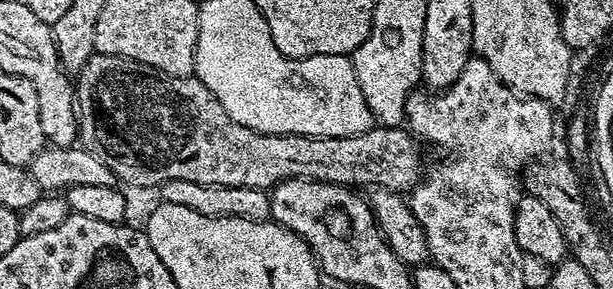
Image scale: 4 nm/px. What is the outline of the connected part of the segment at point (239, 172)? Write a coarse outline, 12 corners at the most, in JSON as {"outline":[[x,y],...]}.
{"outline":[[94,53],[80,145],[118,183],[267,190],[277,134],[195,76]]}

